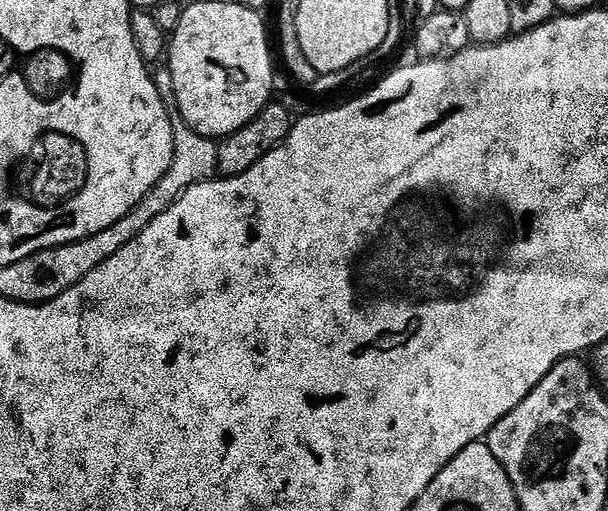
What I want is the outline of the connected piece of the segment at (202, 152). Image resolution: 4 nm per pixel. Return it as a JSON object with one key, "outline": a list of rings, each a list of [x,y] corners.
{"outline":[[[176,105],[169,106],[167,111],[169,119],[172,121],[174,157],[169,169],[162,176],[162,180],[142,199],[141,203],[133,211],[122,218],[116,225],[106,231],[101,231],[99,234],[92,236],[92,238],[82,239],[77,244],[67,244],[65,247],[55,250],[47,264],[42,291],[36,292],[40,301],[52,300],[77,285],[80,280],[97,269],[106,259],[114,256],[124,244],[134,240],[151,221],[168,210],[171,204],[187,188],[203,182],[207,178],[206,170],[212,172],[217,170],[219,148],[217,142],[207,139],[206,136],[202,136],[192,130],[184,121],[183,114],[180,113]]]}

